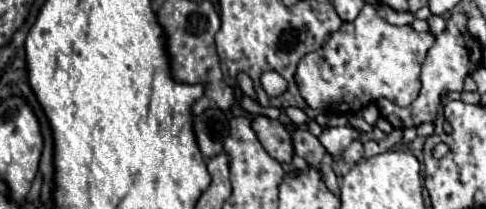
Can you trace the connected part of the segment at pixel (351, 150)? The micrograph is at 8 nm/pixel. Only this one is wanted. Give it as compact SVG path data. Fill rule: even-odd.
M353 141L345 151L343 151L343 161L347 163L357 163L359 159L363 159L363 143L361 141Z

